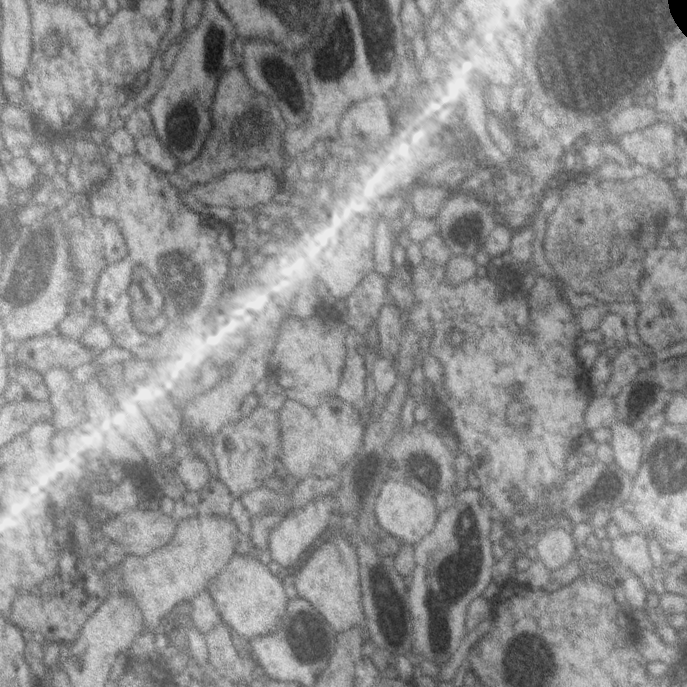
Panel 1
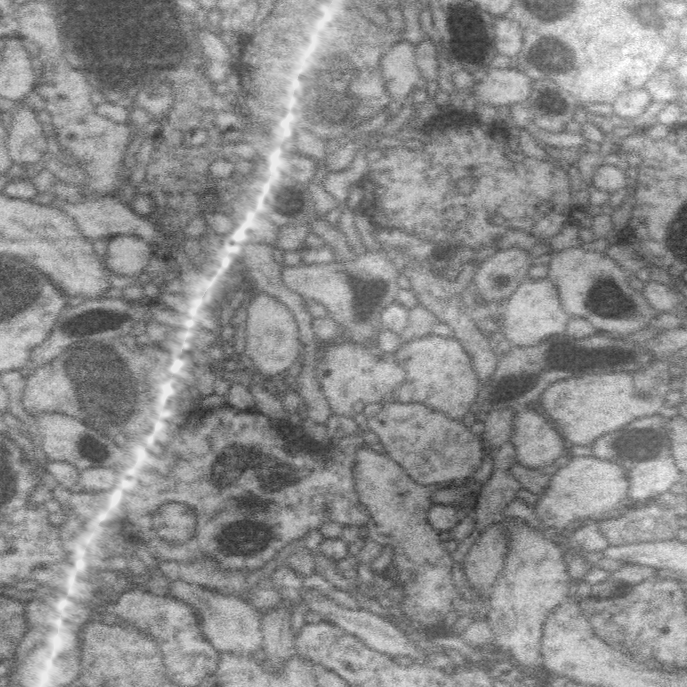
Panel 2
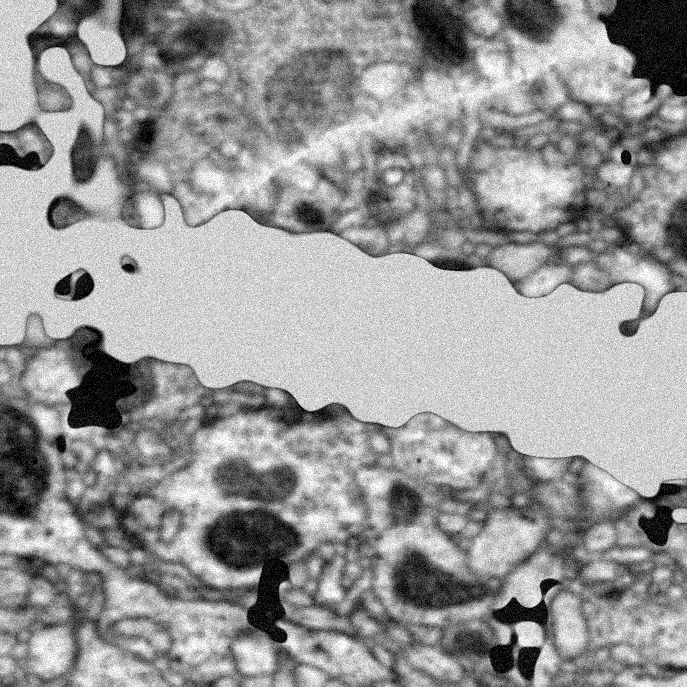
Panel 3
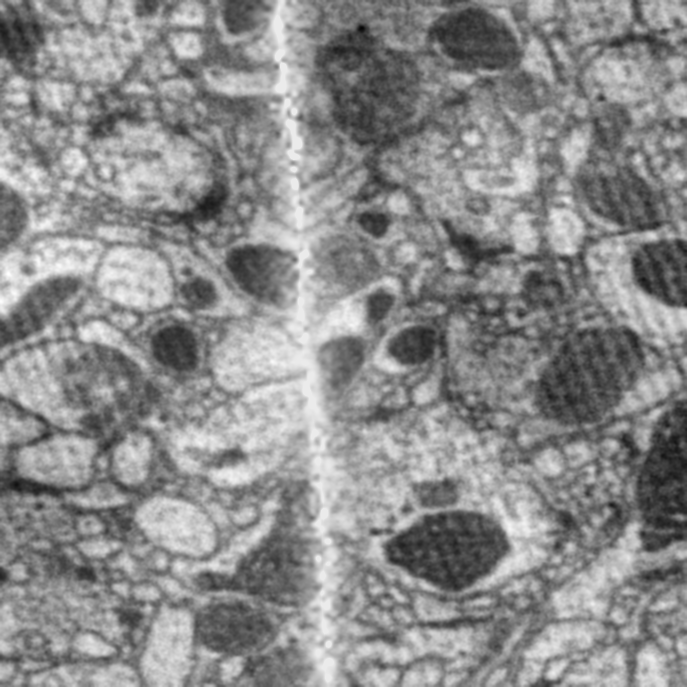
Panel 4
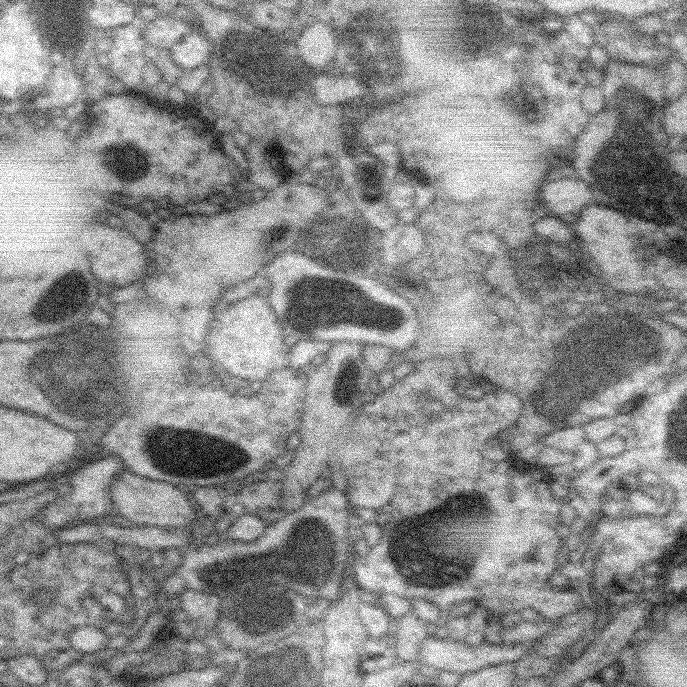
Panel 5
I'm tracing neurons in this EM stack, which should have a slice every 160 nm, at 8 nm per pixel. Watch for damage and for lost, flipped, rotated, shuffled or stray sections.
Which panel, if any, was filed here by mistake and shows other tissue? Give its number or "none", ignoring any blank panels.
none

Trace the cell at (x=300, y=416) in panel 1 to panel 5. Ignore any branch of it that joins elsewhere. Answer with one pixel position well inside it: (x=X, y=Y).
(x=245, y=340)

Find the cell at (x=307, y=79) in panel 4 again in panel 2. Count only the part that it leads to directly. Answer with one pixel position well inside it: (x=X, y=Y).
(x=400, y=67)

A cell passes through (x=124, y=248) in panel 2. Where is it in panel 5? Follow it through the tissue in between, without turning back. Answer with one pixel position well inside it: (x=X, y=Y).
(x=563, y=196)

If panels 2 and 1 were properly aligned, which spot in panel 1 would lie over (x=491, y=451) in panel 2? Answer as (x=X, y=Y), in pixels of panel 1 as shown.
(x=273, y=506)

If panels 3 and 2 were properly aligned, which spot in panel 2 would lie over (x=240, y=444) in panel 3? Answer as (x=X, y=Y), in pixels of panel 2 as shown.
(x=236, y=437)

